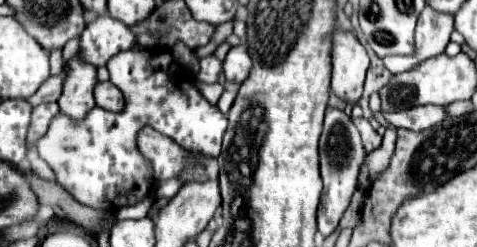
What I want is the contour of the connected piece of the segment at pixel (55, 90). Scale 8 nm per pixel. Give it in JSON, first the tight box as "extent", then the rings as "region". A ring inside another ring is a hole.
{"extent":[26,72,64,108],"region":[[[62,72],[60,76],[48,78],[48,80],[38,88],[38,92],[34,92],[34,96],[26,98],[26,102],[28,102],[32,108],[38,106],[38,104],[44,104],[44,102],[56,102],[58,96],[60,96],[62,80],[64,80],[64,72]]]}

